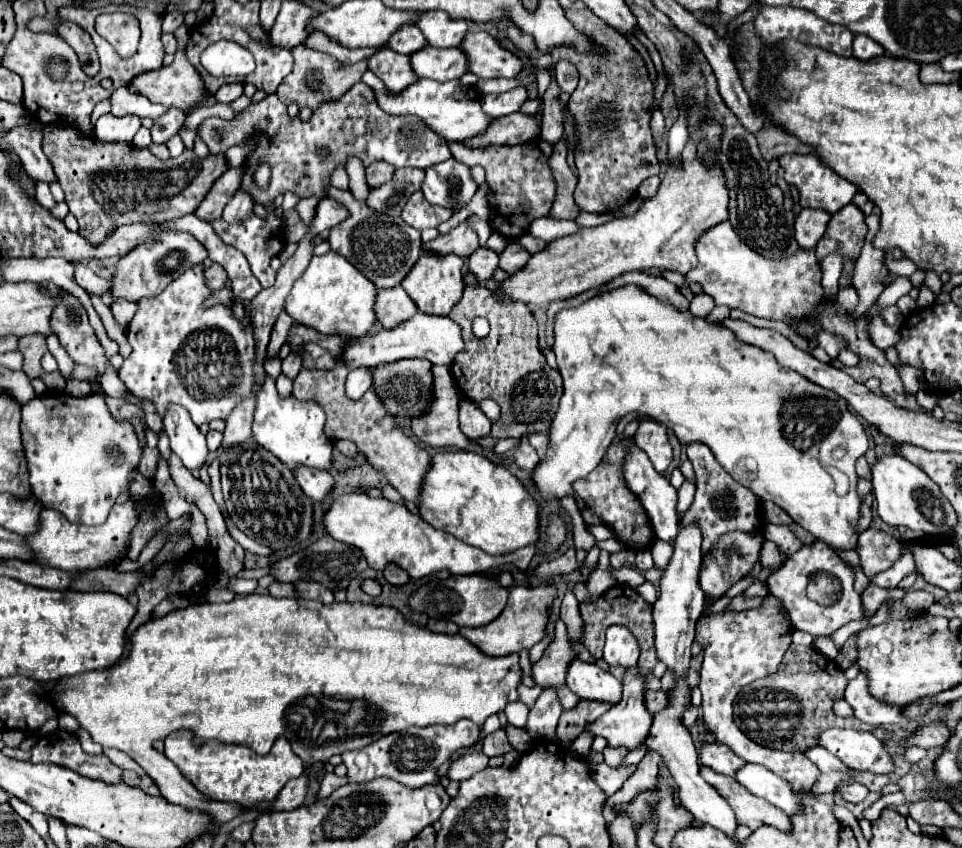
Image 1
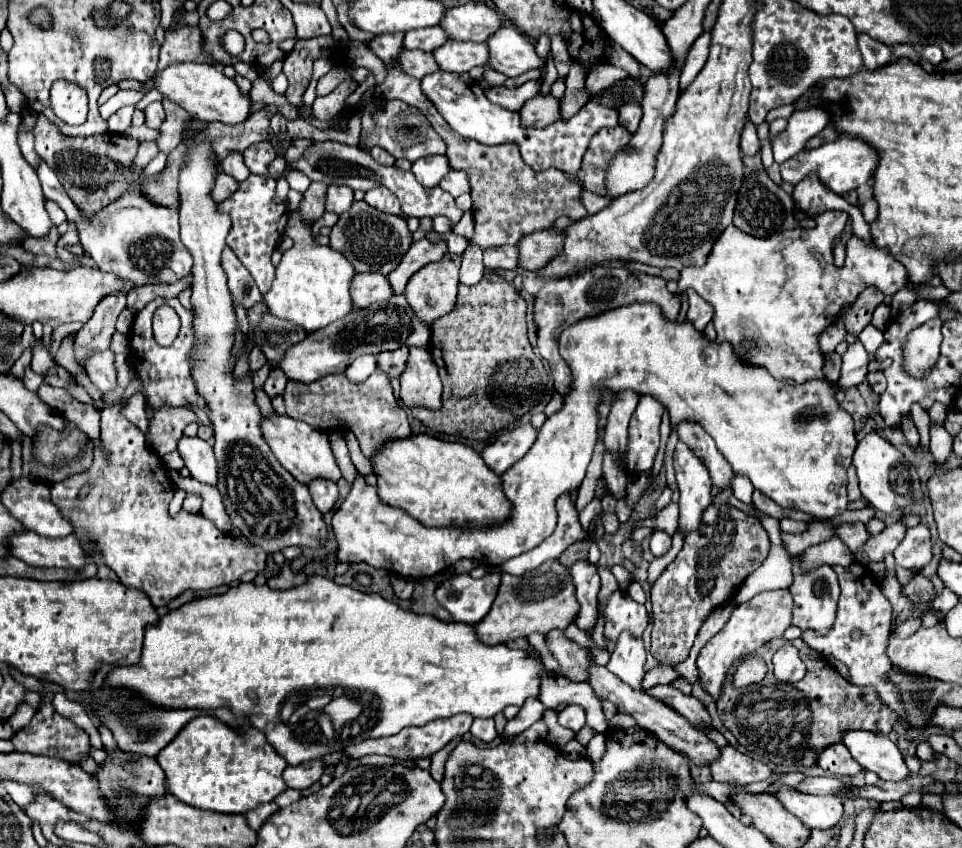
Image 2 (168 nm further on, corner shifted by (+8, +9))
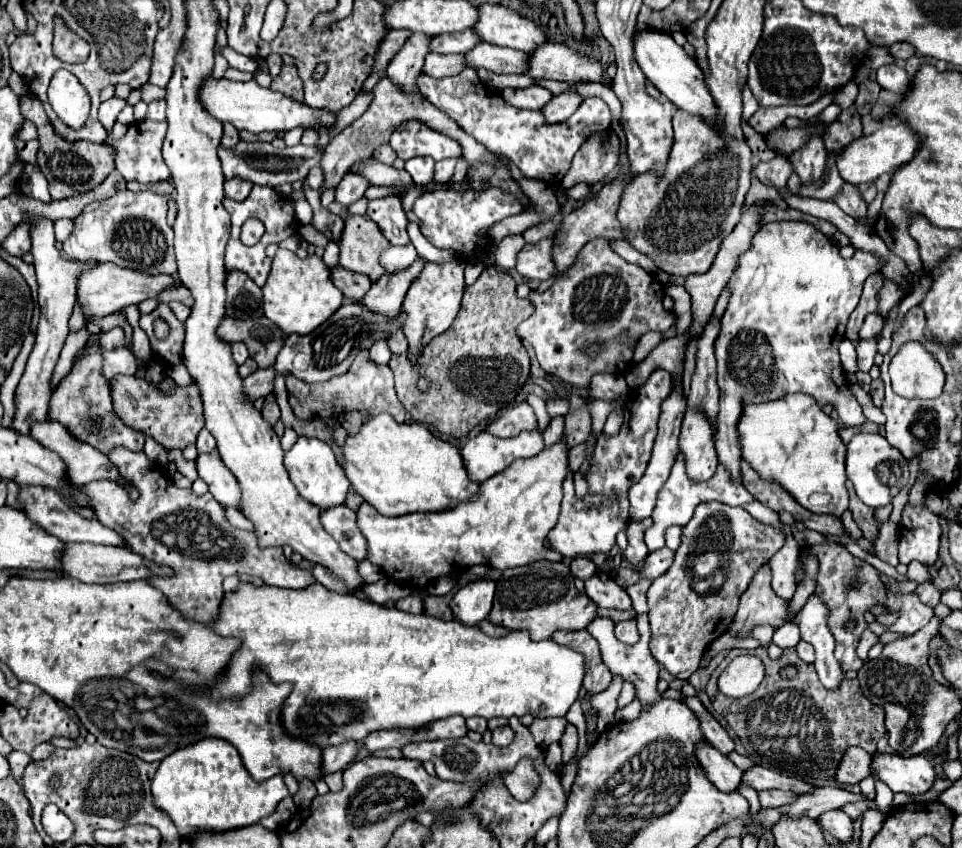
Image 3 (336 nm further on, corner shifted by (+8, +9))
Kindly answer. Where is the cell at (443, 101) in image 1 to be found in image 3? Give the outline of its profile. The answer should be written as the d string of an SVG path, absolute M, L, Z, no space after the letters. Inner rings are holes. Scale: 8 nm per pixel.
M465 68L457 76L451 78L431 78L421 74L419 76L419 92L443 110L451 120L459 124L467 134L471 134L479 144L483 144L489 152L507 156L523 176L543 180L547 184L559 186L563 176L567 174L571 160L579 146L587 140L591 132L601 132L611 128L611 114L607 104L601 98L585 98L577 112L559 124L547 124L541 112L519 110L507 104L499 94L491 94L485 84L479 80L477 70Z

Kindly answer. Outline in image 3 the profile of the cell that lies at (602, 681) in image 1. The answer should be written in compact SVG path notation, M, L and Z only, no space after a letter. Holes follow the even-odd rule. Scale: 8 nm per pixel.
M701 740L697 744L695 756L697 756L697 762L703 768L707 780L711 780L719 790L733 792L739 788L743 772L727 756L723 756L717 748L711 748L711 744Z

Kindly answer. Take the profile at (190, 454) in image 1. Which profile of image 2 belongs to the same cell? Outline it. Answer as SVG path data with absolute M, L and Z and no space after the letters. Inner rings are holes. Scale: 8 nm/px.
M181 438L177 446L181 458L185 460L185 468L189 468L191 476L203 484L217 486L217 460L209 442L199 438Z

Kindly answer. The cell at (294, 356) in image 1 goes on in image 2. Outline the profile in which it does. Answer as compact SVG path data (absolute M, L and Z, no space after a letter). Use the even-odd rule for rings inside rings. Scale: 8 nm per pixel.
M269 374L269 378L267 378L267 382L265 382L265 388L263 388L263 390L267 392L267 396L269 396L269 398L275 398L275 396L283 394L285 384L287 384L287 378L285 378L283 374Z

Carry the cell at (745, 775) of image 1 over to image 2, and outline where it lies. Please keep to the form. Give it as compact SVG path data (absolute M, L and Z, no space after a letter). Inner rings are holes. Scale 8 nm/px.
M781 788L777 798L811 830L831 830L843 818L843 804L837 796L811 796Z

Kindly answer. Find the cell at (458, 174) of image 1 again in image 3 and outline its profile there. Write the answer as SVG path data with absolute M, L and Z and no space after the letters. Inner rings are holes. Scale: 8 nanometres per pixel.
M417 156L405 162L405 170L411 174L417 186L427 186L429 182L433 182L433 172L435 172L433 168L435 168L435 160L427 156Z

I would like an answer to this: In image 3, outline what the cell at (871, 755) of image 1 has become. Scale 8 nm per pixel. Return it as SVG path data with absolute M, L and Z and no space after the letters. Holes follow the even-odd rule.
M877 752L871 760L871 772L883 780L893 792L923 794L933 786L935 770L923 756L895 756L887 752Z

